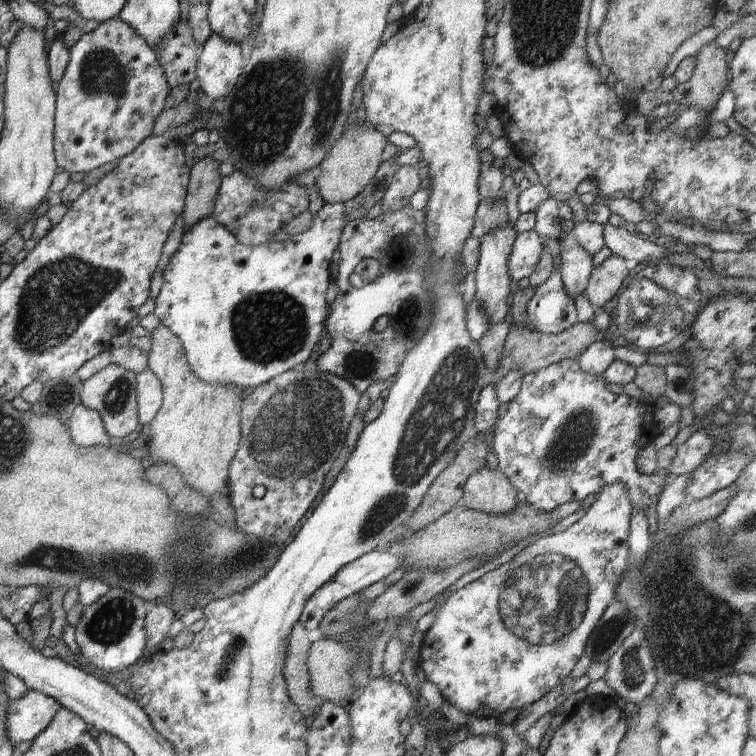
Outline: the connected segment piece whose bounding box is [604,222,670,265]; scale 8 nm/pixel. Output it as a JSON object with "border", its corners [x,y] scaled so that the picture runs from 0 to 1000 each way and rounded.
{"border":[[[806,294],[799,298],[800,325],[807,328],[808,336],[827,344],[841,347],[873,348],[884,336],[882,325],[868,324],[857,316],[852,317],[843,308],[831,307],[825,298],[811,299]]]}

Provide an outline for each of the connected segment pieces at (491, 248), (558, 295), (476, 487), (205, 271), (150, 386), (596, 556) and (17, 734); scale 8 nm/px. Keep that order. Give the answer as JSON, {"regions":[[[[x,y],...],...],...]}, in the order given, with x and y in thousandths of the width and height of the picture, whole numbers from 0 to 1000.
{"regions":[[[[656,300],[634,315],[635,328],[630,358],[630,394],[647,415],[651,427],[667,425],[673,413],[673,392],[680,377],[672,362],[672,343],[685,308],[677,300]]],[[[733,357],[698,399],[700,433],[722,442],[742,440],[763,426],[759,398],[747,385],[742,361]]],[[[638,618],[612,643],[610,667],[648,680],[677,677],[684,668],[684,648],[661,620]]],[[[430,269],[426,276],[414,286],[414,298],[403,308],[372,313],[341,325],[321,324],[303,304],[299,304],[291,295],[286,295],[280,286],[270,287],[258,298],[249,300],[243,306],[238,328],[228,337],[220,354],[216,354],[217,373],[212,388],[205,394],[204,415],[212,427],[221,431],[239,450],[254,492],[258,492],[262,500],[275,508],[306,511],[328,519],[353,507],[373,492],[378,492],[394,481],[402,481],[410,474],[423,446],[431,442],[435,405],[430,398],[430,392],[431,384],[437,381],[437,344],[442,331],[450,323],[452,306],[459,296],[460,291],[452,269]]],[[[197,487],[183,493],[180,500],[183,558],[198,561],[216,536],[216,511]]],[[[811,638],[799,643],[788,655],[788,661],[779,671],[774,683],[767,685],[746,704],[731,708],[720,708],[701,718],[696,725],[683,733],[676,742],[649,754],[630,769],[608,778],[598,786],[595,792],[582,799],[582,808],[570,832],[562,837],[558,848],[553,873],[553,886],[566,899],[570,899],[583,915],[587,925],[595,926],[606,937],[616,940],[620,947],[642,947],[659,951],[665,942],[675,938],[690,939],[700,931],[709,929],[721,918],[725,918],[733,907],[743,902],[759,884],[765,872],[772,866],[775,851],[780,837],[794,815],[799,812],[802,803],[813,794],[813,778],[820,767],[824,754],[833,743],[832,698],[835,694],[835,677],[837,669],[832,660],[828,644],[821,638]]],[[[42,911],[29,923],[15,926],[8,960],[17,987],[48,976],[82,935],[73,923]]]]}

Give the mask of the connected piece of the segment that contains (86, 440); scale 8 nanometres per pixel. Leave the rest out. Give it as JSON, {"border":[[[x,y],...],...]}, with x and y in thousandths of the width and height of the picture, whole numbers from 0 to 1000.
{"border":[[[106,533],[87,557],[97,583],[110,591],[127,589],[143,589],[148,586],[144,574],[138,566],[135,554],[130,545],[115,541]]]}

